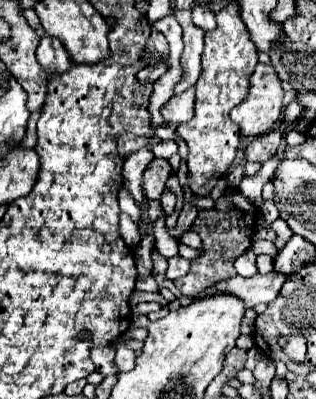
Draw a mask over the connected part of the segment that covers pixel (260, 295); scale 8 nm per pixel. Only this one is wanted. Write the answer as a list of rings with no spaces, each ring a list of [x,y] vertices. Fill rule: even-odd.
[[[272,270],[268,274],[256,274],[252,278],[234,276],[226,282],[218,282],[208,292],[202,292],[198,298],[208,296],[208,294],[226,292],[226,294],[234,294],[240,300],[244,300],[246,308],[254,308],[260,302],[272,302],[276,298],[276,294],[280,294],[280,290],[288,278],[290,278],[288,274],[276,274],[276,270]]]

